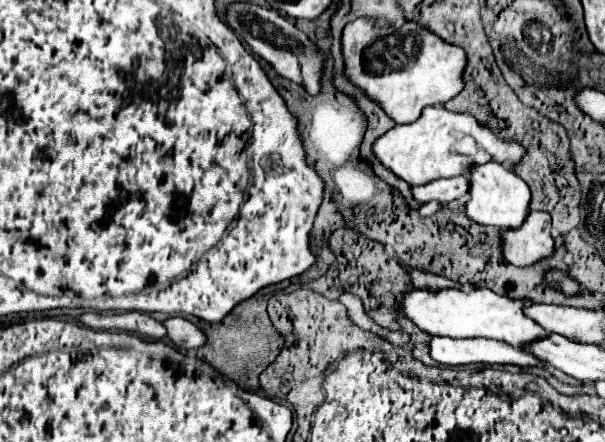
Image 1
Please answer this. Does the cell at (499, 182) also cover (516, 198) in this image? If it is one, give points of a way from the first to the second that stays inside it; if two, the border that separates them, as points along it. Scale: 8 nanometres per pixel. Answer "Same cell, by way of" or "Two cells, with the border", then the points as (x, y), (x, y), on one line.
Same cell, by way of (510, 188)

